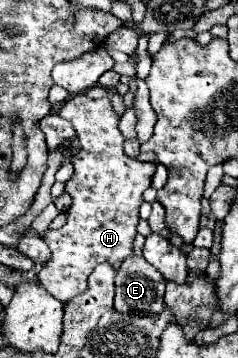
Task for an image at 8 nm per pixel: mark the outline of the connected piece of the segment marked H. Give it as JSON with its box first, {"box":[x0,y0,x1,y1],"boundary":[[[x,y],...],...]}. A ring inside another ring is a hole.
{"box":[39,94,155,300],"boundary":[[[75,94],[59,110],[59,116],[69,120],[79,132],[81,150],[73,158],[75,174],[65,184],[73,198],[67,210],[67,224],[59,230],[49,230],[45,240],[51,248],[51,258],[39,270],[39,282],[57,300],[71,300],[87,288],[87,276],[99,262],[109,260],[115,268],[133,254],[137,234],[141,194],[151,186],[155,174],[153,162],[141,162],[123,152],[123,134],[119,132],[119,116],[109,98],[93,100],[85,94]]]}

